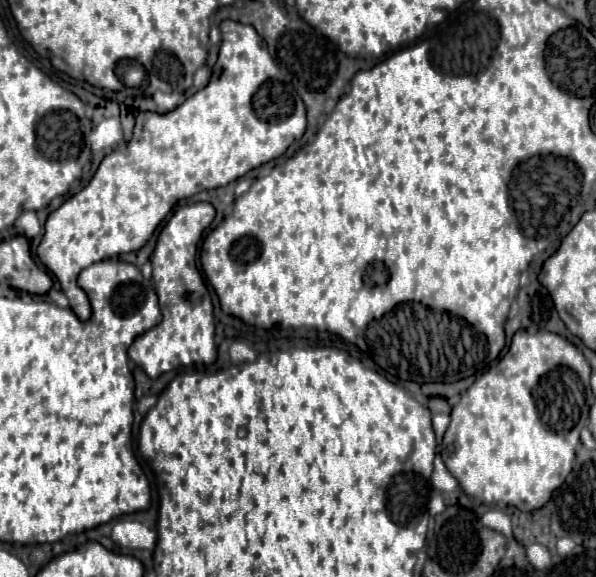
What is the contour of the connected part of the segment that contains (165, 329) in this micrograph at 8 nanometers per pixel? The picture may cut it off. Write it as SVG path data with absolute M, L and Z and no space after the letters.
M208 202L180 206L162 228L156 250L152 254L152 278L156 284L156 294L160 300L162 322L138 336L128 350L128 356L150 376L158 378L164 372L192 366L192 364L212 364L216 360L214 344L214 316L212 300L208 288L196 268L196 248L202 232L214 220L216 210Z

